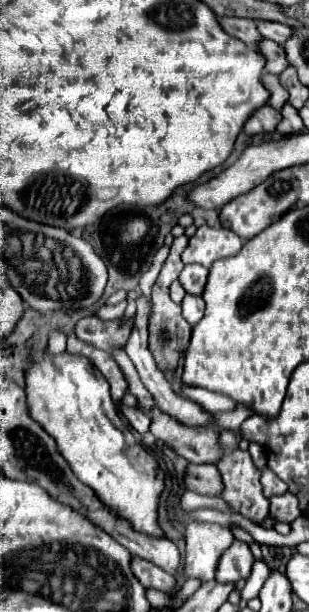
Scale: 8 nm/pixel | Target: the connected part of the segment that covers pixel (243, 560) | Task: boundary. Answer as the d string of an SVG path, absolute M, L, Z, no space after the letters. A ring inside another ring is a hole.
M234 541L230 549L218 561L218 581L220 583L238 583L240 579L248 579L254 565L254 555L250 547L242 541Z

